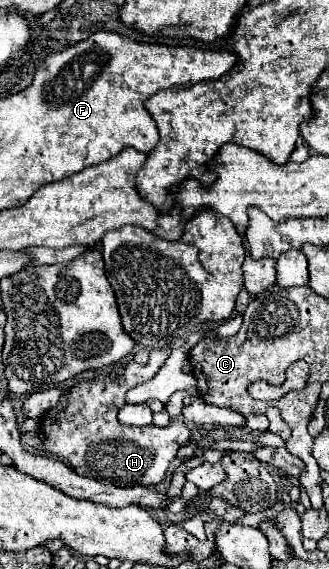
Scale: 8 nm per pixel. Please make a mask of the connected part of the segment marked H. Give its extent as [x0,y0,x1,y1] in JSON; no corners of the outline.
[40,349,192,487]

